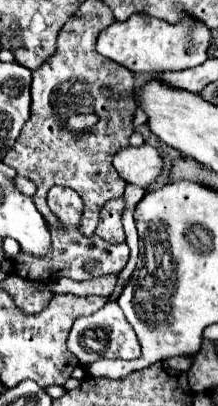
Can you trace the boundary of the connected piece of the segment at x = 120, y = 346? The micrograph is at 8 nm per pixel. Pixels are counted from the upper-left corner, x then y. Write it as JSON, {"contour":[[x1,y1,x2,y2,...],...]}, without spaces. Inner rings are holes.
{"contour":[[108,302,104,308,100,308,98,312,90,314,90,316,80,316,68,336,68,350,72,356,76,356,78,364,73,372,72,377,82,380,85,378,85,370,81,367,90,366,92,362,102,358,122,358,122,360,134,360,140,356,140,342,132,330,132,326,128,324,128,320,124,320,124,314,120,310,120,306,116,302]]}

